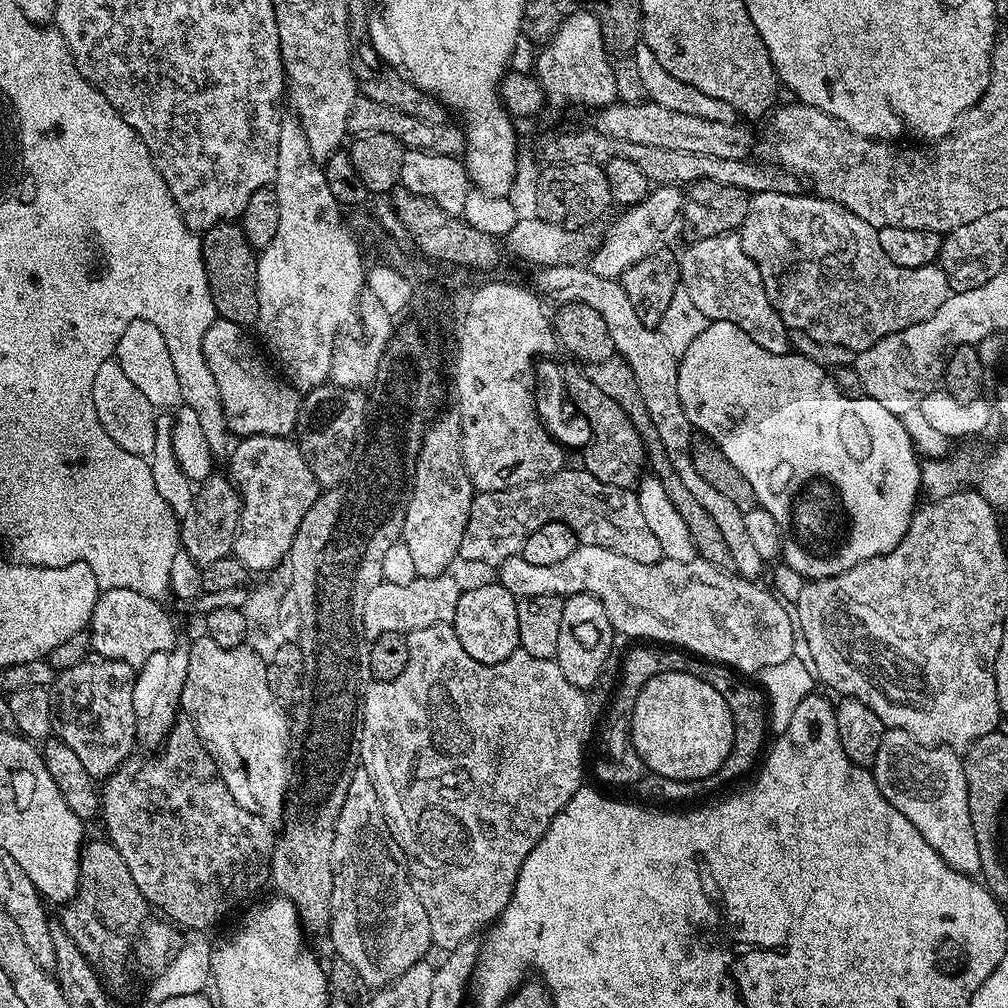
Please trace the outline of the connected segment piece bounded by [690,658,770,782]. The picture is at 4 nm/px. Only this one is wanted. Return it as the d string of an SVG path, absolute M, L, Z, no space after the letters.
M696 658L693 661L693 664L690 664L691 672L700 676L702 682L710 682L710 686L714 686L714 690L718 690L722 698L726 698L726 706L730 706L730 714L734 718L736 727L734 742L726 762L722 762L717 773L720 776L730 777L733 782L739 781L740 776L746 775L748 771L751 773L757 767L770 736L770 709L766 703L766 697L753 681L753 685L748 681L751 679L745 678L741 673L729 668L727 664L718 664L703 658Z

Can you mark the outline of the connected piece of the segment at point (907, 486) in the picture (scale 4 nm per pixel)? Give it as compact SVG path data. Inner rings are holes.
M725 320L709 322L706 330L702 330L702 334L698 334L694 342L690 342L690 350L686 350L686 354L679 357L678 398L682 398L682 410L686 410L686 418L693 429L699 435L707 436L709 440L714 441L718 450L722 450L722 454L726 454L726 458L730 458L730 463L740 471L742 478L750 482L757 505L764 508L780 527L782 560L788 563L790 571L804 576L805 581L821 580L842 574L858 566L858 562L866 562L870 558L878 558L894 550L894 546L902 542L922 496L920 490L922 460L916 455L916 448L910 442L910 434L906 434L900 417L886 410L882 402L874 402L874 398L863 394L859 396L842 394L838 390L833 373L827 368L818 366L818 362L805 356L797 356L791 350L786 354L770 354L770 350L762 350L762 346L758 346L758 342L754 342L754 338L746 334L746 330L738 330L734 322Z

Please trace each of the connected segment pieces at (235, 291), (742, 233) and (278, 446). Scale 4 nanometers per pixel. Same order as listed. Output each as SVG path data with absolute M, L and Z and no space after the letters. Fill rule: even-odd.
M225 222L203 233L200 249L217 317L235 324L255 325L258 318L258 252L246 242L246 234L239 223Z
M796 192L755 193L748 201L748 212L740 221L738 229L742 250L746 250L749 258L758 266L762 286L766 290L766 298L774 306L774 310L780 315L787 328L804 330L818 342L834 342L834 346L846 346L853 354L859 354L865 352L870 346L874 346L874 342L878 342L884 336L894 334L898 330L906 330L906 326L914 326L918 322L930 318L930 314L934 314L934 310L938 310L938 306L942 306L942 302L946 302L946 298L950 294L950 278L941 270L939 263L917 268L894 266L894 262L890 262L890 258L886 258L886 254L882 254L882 246L878 242L878 229L870 226L870 222L858 218L858 214L846 210L840 204L835 204L833 200L823 200L821 196L815 194L800 195Z
M246 436L235 441L236 449L232 452L232 461L227 471L240 494L240 528L236 540L232 543L232 555L248 567L249 573L264 572L287 557L294 542L294 534L306 518L306 510L314 506L320 497L322 485L314 478L299 443L287 436Z

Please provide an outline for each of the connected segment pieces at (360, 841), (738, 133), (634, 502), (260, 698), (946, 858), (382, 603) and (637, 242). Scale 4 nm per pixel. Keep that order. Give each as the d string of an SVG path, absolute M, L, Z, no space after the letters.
M360 766L357 767L356 773L352 775L350 782L350 790L346 794L346 802L342 802L342 814L338 814L338 822L334 830L334 846L332 847L332 893L330 894L330 926L327 935L332 936L332 944L336 947L335 955L339 959L350 962L350 966L354 966L356 971L356 979L361 985L367 986L369 989L387 988L389 984L393 984L402 974L406 974L406 970L410 970L410 966L421 963L425 959L424 956L428 951L433 951L432 935L430 934L430 918L426 918L426 909L418 904L418 894L414 894L414 886L412 880L408 876L408 866L404 863L404 855L400 847L394 842L394 838L388 829L388 823L384 817L382 806L378 802L378 790L374 790L374 782L370 782L370 774L366 774L366 770Z
M651 102L638 104L607 104L595 113L596 131L609 140L618 140L624 144L654 146L662 150L687 150L690 154L710 154L714 158L734 158L747 160L752 148L752 132L743 128L740 122L710 122L710 118L694 118L694 114L678 114L670 106Z
M565 466L546 478L506 490L476 492L470 518L466 518L459 559L499 566L506 558L520 555L526 538L530 538L538 526L546 526L546 522L562 522L574 530L580 544L602 546L626 558L634 558L634 562L653 564L664 559L662 546L642 515L635 491L598 482L598 478L582 466Z
M207 638L196 640L188 648L186 666L186 686L182 686L180 699L182 712L194 722L206 750L214 758L226 790L234 794L234 802L250 814L258 814L265 822L279 825L286 816L288 798L288 725L289 713L284 713L285 705L274 698L268 681L268 665L252 648L241 646L227 648Z
M897 728L885 731L878 746L878 758L870 769L878 790L938 850L942 862L962 874L975 877L980 870L978 842L974 842L974 826L970 822L968 783L963 759L951 748L931 748Z
M452 574L442 576L418 576L406 586L396 586L393 582L383 581L370 595L366 597L366 606L362 606L362 630L369 641L377 640L382 634L391 632L410 633L414 630L422 630L426 626L435 624L451 624L454 614L458 610L458 598L462 591L462 584L452 577Z
M656 186L649 191L642 202L625 207L620 218L608 228L598 250L591 253L590 267L600 277L619 279L625 270L647 254L660 247L671 245L676 235L684 232L685 193L676 186Z

